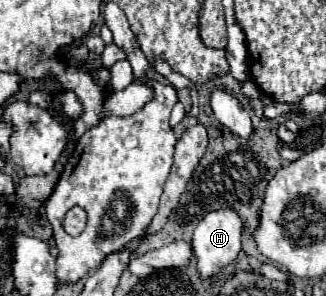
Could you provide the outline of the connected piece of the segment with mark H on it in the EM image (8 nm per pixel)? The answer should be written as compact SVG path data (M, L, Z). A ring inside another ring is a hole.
M233 209L211 211L195 227L193 253L203 279L233 263L241 251L243 221Z

